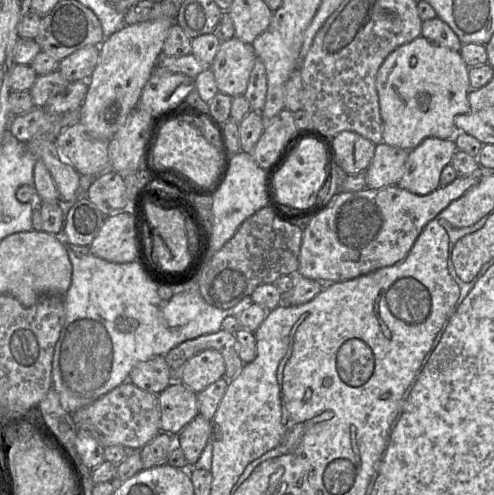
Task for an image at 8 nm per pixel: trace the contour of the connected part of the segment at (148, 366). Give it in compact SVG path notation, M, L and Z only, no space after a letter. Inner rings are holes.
M164 355L154 356L135 365L128 380L138 388L160 394L173 381Z

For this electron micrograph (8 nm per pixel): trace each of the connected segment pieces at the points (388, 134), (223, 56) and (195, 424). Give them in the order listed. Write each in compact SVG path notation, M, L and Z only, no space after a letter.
M423 36L399 46L390 53L376 75L376 89L383 123L382 142L410 151L429 137L453 139L457 133L455 117L469 110L468 95L471 90L469 69L460 51L432 43Z
M236 37L221 43L211 64L218 91L232 98L244 95L257 59L252 44Z
M198 414L175 436L189 466L196 464L206 444L212 442L212 421Z

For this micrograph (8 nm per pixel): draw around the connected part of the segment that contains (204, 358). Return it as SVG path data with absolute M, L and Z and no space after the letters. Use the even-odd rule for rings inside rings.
M206 349L188 359L176 376L177 381L195 393L219 379L225 378L226 365L223 356L216 349Z

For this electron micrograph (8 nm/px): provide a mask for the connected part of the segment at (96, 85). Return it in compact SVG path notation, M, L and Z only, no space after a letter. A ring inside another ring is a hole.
M158 19L125 25L121 30L105 38L100 44L97 65L91 77L87 80L88 90L78 109L78 121L86 127L93 138L110 141L125 123L130 113L138 108L141 93L163 55L164 43L174 23L174 20Z

